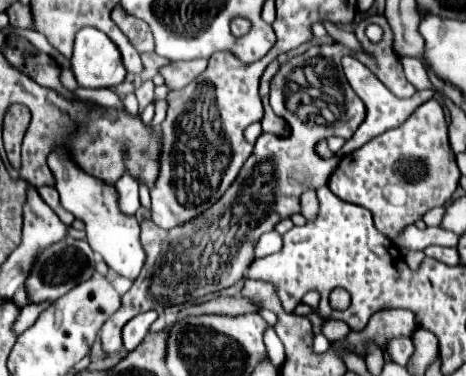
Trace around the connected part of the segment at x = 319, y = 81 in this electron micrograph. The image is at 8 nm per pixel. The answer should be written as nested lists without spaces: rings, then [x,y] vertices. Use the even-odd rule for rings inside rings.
[[[363,18],[355,28],[355,36],[363,46],[361,54],[339,42],[321,44],[313,46],[303,56],[291,58],[287,66],[277,70],[271,80],[269,100],[273,112],[285,118],[289,134],[261,134],[255,142],[253,154],[239,172],[239,178],[233,182],[227,194],[223,194],[223,198],[211,206],[211,210],[203,212],[199,218],[195,218],[195,222],[167,232],[159,230],[159,226],[155,226],[151,220],[141,224],[141,242],[147,262],[131,290],[121,296],[121,308],[111,314],[101,328],[101,346],[107,356],[117,354],[123,348],[121,330],[133,316],[151,308],[165,308],[203,298],[205,294],[229,288],[243,278],[245,268],[253,262],[251,250],[255,248],[259,236],[271,232],[279,220],[299,212],[299,196],[303,192],[317,190],[319,186],[327,184],[331,170],[313,172],[315,144],[329,136],[351,138],[365,118],[365,106],[349,86],[341,68],[341,58],[345,54],[353,54],[373,74],[379,74],[379,80],[395,96],[409,98],[415,94],[415,88],[405,80],[399,56],[393,50],[391,26],[387,20],[373,20],[373,24],[383,28],[383,38],[375,44],[365,36],[365,26],[369,22],[369,18]]]

